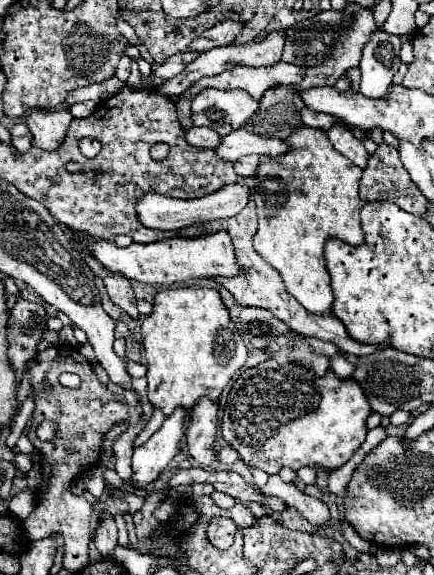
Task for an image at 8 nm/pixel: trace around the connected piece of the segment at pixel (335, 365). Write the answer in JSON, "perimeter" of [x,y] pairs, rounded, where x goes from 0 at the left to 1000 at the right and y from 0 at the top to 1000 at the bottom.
{"perimeter":[[[776,612],[772,619],[763,619],[763,643],[767,643],[776,654],[786,654],[786,657],[813,654],[813,633],[809,633],[786,612]]]}

